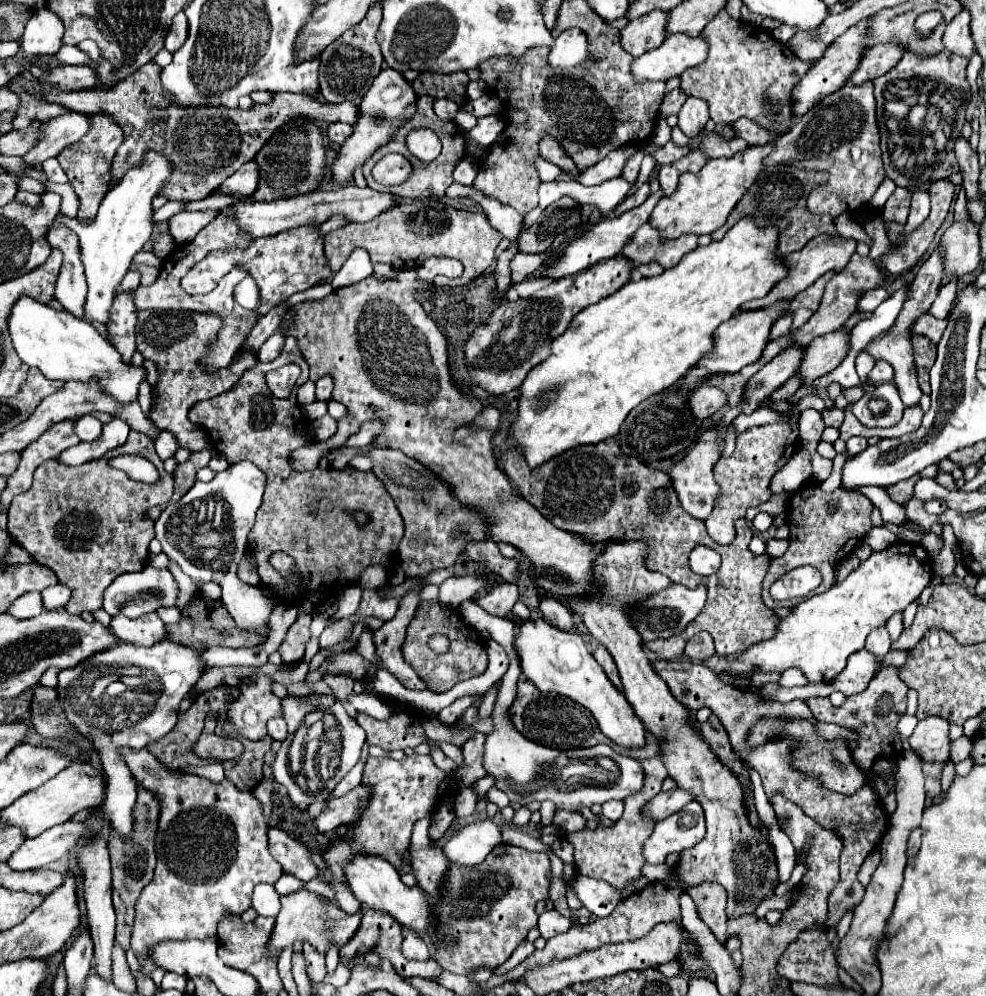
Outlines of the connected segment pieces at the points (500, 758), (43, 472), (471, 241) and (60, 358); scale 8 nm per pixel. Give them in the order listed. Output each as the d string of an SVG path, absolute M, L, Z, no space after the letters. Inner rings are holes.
M463 601L459 605L459 615L465 619L465 623L473 629L487 629L491 633L491 639L503 645L503 649L509 655L509 669L501 679L501 689L495 699L495 707L491 713L493 719L493 731L487 733L485 747L483 747L483 767L487 775L495 779L495 787L501 789L503 793L509 795L511 801L517 801L521 805L527 805L531 801L551 801L555 803L557 809L567 809L567 811L577 811L581 807L591 807L595 803L605 803L611 799L623 801L629 795L635 795L637 791L643 789L645 773L641 767L641 761L619 755L613 751L609 745L595 745L589 749L571 749L571 751L561 751L561 749L551 749L543 747L539 743L529 741L523 737L511 723L509 709L515 701L515 689L517 681L521 675L521 667L517 663L517 655L513 653L513 637L515 637L515 625L513 619L501 619L485 613L481 607L477 607L473 601ZM603 761L613 761L615 769L603 767ZM533 783L533 791L521 791L521 785Z
M131 431L125 445L107 451L97 461L67 467L57 459L49 459L37 467L31 489L17 495L9 507L7 529L15 543L19 543L37 563L51 567L59 577L59 583L73 591L65 611L71 615L79 615L83 611L91 613L101 609L103 591L115 577L143 567L143 551L145 547L148 549L155 537L154 522L145 517L145 511L153 505L169 503L171 495L173 475L165 473L153 441L139 431ZM125 453L145 455L145 459L157 467L159 481L131 481L127 473L107 465L107 459Z
M415 199L393 205L391 211L383 211L377 219L367 223L349 223L343 229L331 231L325 239L325 257L329 269L337 273L347 257L355 249L365 249L371 263L389 263L393 269L417 269L417 263L443 255L461 261L463 275L459 279L437 277L435 287L463 287L477 279L495 259L495 249L501 241L501 233L493 231L483 213L467 213L453 207L445 207L437 199Z
M21 295L17 303L13 303L13 311L9 313L9 335L19 359L29 367L37 367L47 379L89 381L97 375L103 391L111 393L121 403L129 403L137 397L137 387L145 377L145 369L123 363L119 351L103 339L91 323L67 311L55 311L27 295Z

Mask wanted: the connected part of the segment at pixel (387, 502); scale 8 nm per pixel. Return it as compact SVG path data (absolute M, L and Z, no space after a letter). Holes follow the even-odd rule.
M291 337L285 339L281 357L247 369L233 389L191 407L189 419L207 429L213 447L223 453L229 463L247 459L267 475L267 488L257 511L257 521L249 533L249 551L255 555L259 577L277 587L285 579L281 579L281 575L269 565L269 555L275 551L291 555L297 563L297 573L303 585L289 595L289 601L309 599L315 603L319 595L329 599L329 595L335 595L339 585L347 587L359 581L359 575L367 565L381 563L387 569L393 569L393 565L397 565L397 545L403 535L403 519L393 497L371 471L355 473L347 467L341 471L315 469L295 473L291 469L289 453L307 445L301 435L305 415L295 399L295 389L287 399L277 399L265 383L267 371L287 363L297 363L299 367L305 367L305 373L309 373L309 365L299 355L297 341ZM349 509L365 509L369 523L359 527L353 517L347 515Z

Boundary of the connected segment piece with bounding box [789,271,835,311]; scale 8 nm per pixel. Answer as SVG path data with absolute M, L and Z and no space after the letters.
M829 271L829 275L821 275L821 279L817 279L817 283L813 283L813 287L809 287L809 291L803 291L801 295L797 295L793 299L793 303L789 305L791 311L799 309L799 307L807 307L811 311L817 311L819 303L821 303L821 297L823 297L823 289L825 289L825 283L835 275L835 271Z

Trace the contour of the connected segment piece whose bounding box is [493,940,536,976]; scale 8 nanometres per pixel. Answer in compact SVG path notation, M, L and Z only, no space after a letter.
M532 942L521 943L517 949L513 952L511 957L501 966L497 967L493 971L494 976L501 976L508 971L514 969L519 964L521 964L529 955L531 955L536 950L534 944Z

